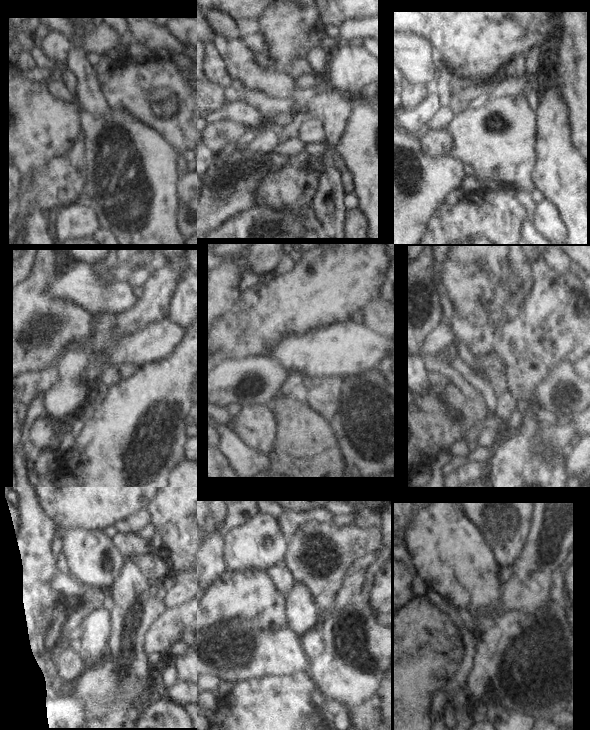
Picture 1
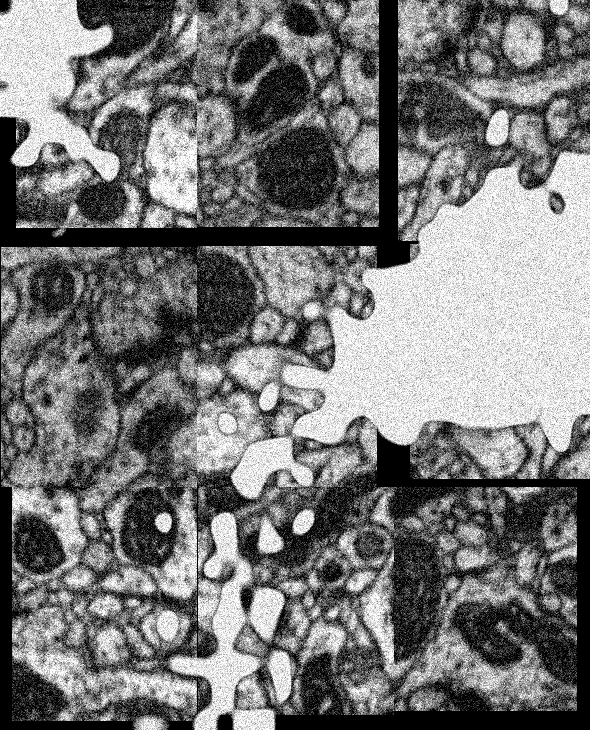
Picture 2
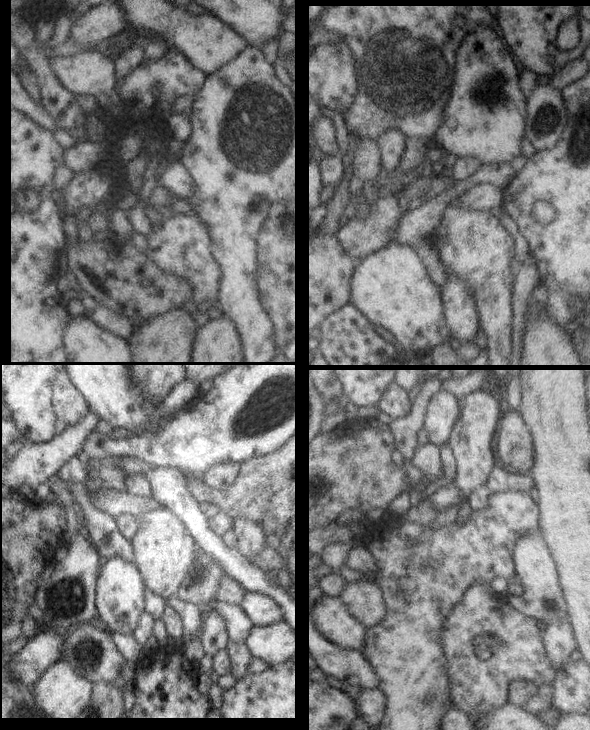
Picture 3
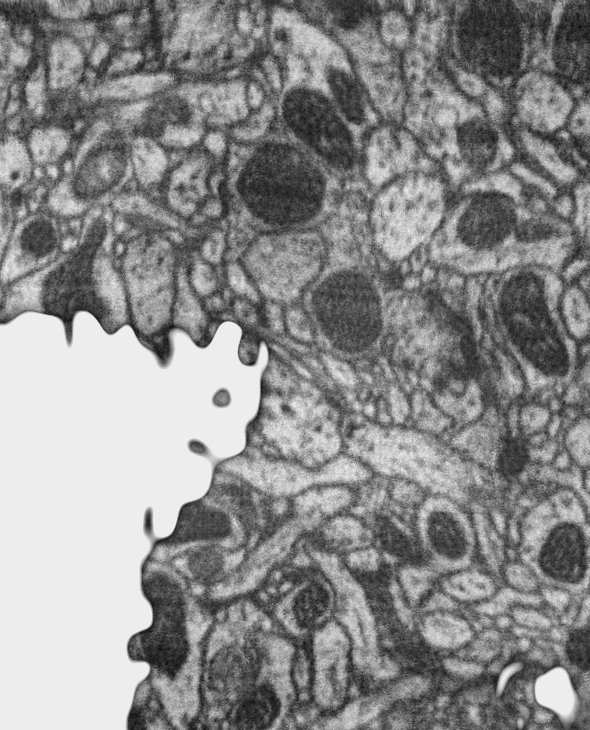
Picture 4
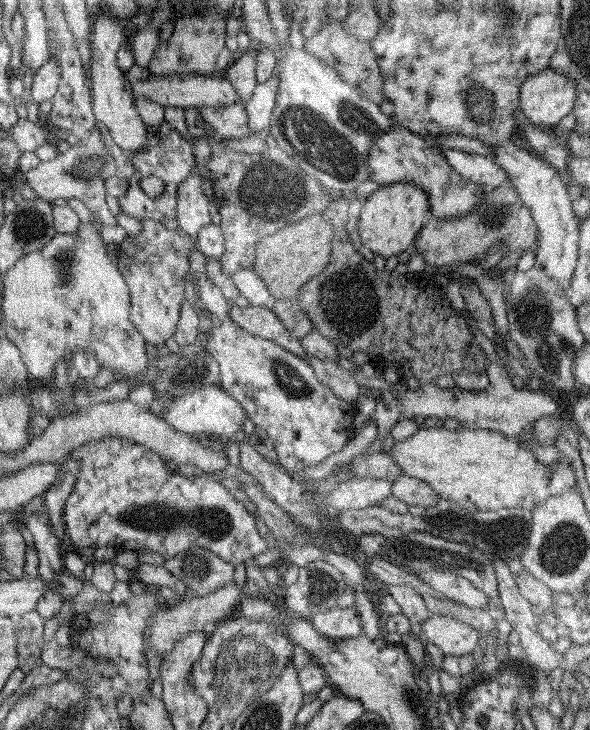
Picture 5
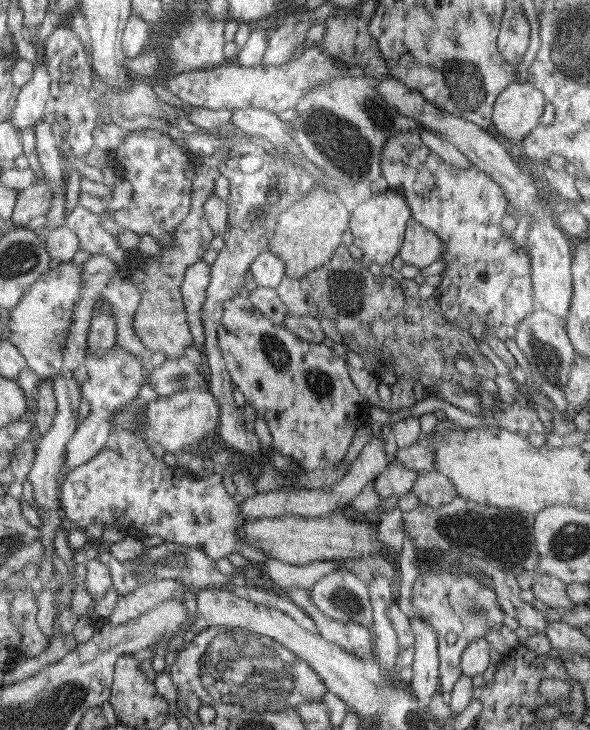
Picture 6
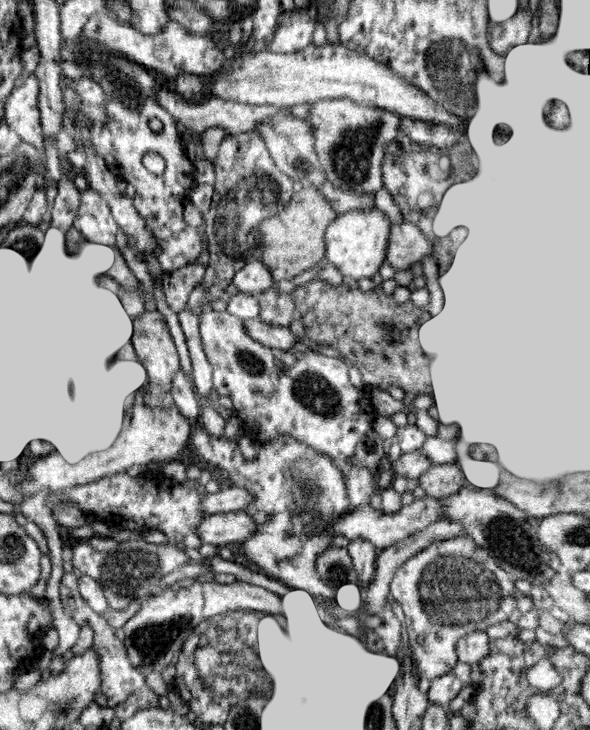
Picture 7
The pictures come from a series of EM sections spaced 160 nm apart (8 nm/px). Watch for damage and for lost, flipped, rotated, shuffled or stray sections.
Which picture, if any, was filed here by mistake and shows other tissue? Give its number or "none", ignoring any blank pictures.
3

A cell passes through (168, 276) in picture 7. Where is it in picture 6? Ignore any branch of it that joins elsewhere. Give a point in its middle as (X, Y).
(194, 290)

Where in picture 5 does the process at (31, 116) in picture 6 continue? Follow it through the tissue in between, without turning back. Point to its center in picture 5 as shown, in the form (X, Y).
(45, 83)

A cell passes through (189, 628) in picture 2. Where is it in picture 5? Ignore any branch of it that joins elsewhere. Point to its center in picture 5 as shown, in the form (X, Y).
(451, 636)

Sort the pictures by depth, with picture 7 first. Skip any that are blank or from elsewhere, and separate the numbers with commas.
7, 6, 5, 4, 2, 1

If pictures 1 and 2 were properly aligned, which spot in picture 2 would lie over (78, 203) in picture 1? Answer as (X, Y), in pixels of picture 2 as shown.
(455, 570)

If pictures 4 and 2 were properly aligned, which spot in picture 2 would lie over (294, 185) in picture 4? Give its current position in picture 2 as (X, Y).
(285, 166)

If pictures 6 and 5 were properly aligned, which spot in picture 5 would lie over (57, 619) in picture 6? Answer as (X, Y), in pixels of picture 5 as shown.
(63, 629)

